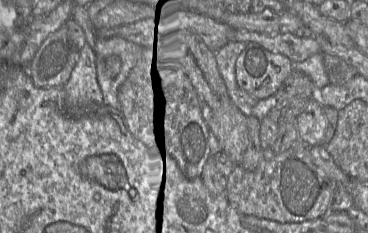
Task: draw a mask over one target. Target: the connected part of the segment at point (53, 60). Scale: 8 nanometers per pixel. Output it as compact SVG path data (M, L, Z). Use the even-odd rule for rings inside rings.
M66 24L48 36L27 66L38 88L63 87L80 56L80 49L68 35Z

